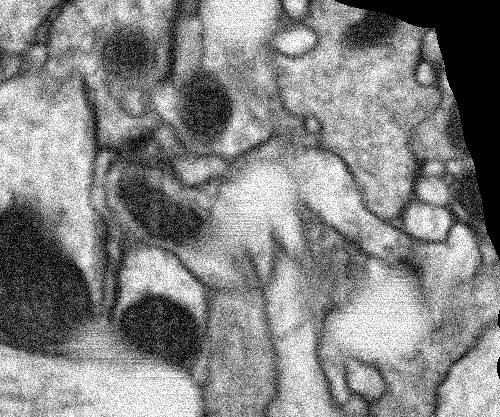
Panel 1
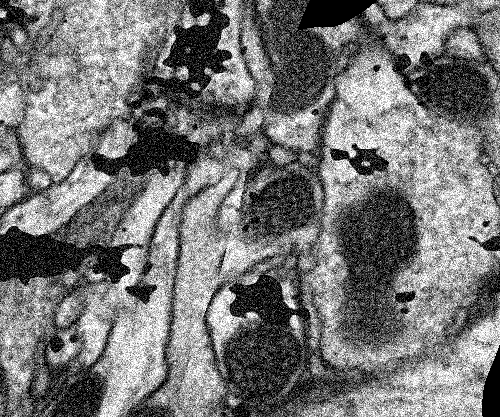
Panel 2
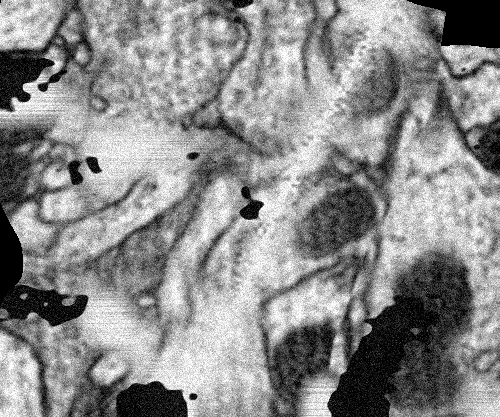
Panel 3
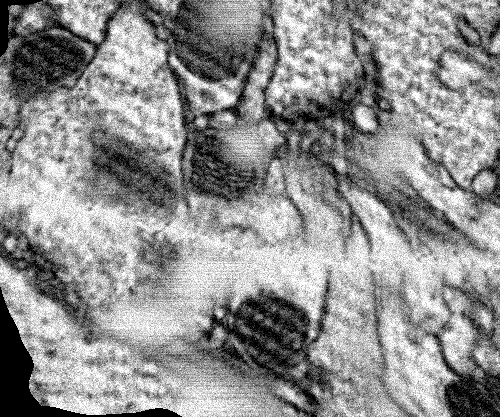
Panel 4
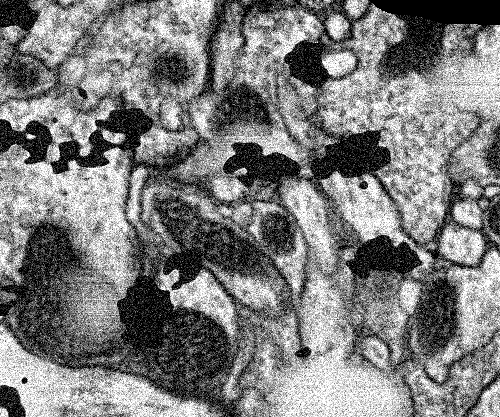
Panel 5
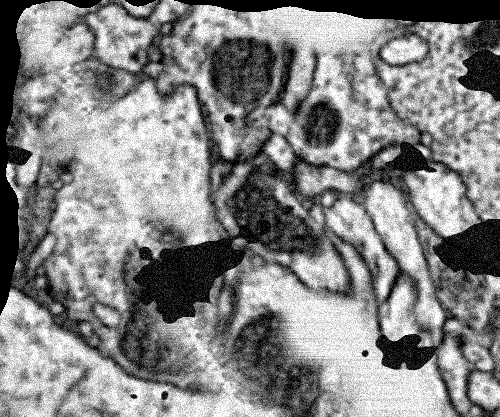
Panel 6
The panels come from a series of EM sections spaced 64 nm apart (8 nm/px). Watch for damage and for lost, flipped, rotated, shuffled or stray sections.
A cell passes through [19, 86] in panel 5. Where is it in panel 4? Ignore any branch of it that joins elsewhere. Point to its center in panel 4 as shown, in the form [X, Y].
[31, 67]

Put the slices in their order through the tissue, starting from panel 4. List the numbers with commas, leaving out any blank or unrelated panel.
4, 2, 3, 6, 1, 5

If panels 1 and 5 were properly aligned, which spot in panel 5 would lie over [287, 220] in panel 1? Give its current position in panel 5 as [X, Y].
[322, 240]

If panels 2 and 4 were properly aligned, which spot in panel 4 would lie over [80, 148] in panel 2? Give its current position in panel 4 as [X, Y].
[441, 153]

